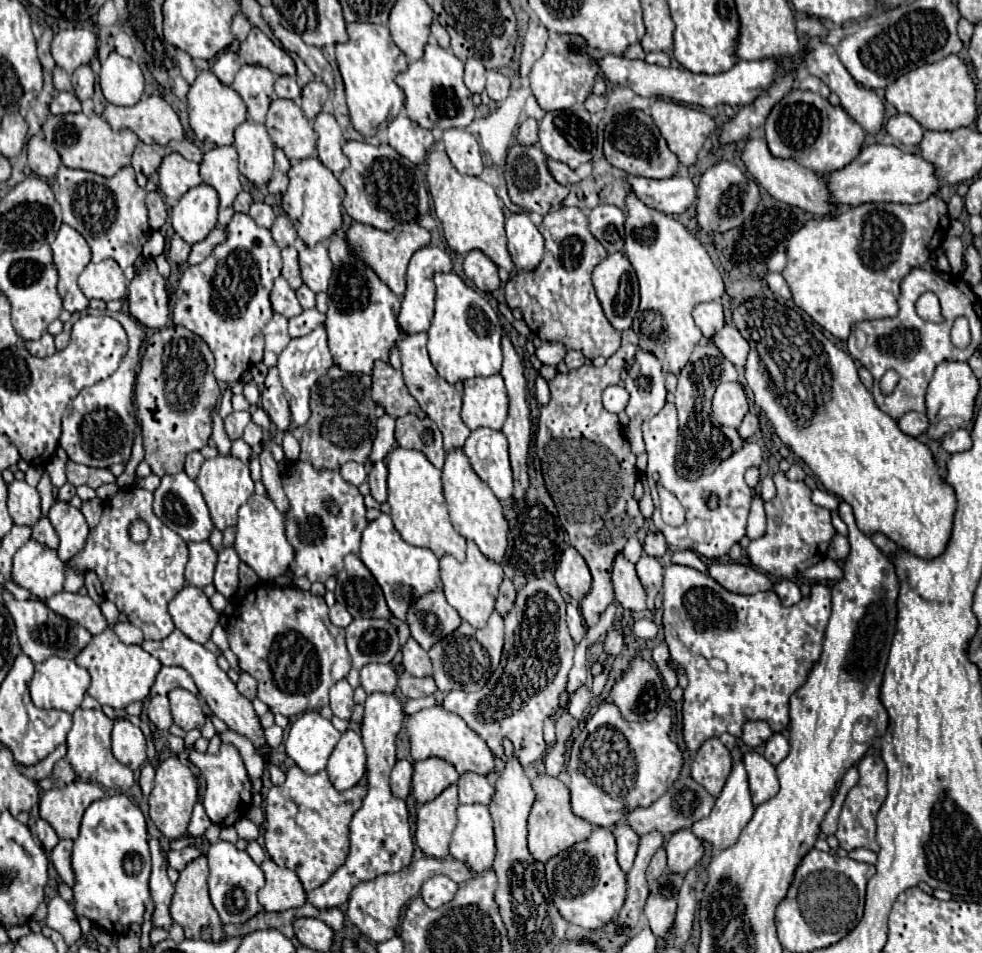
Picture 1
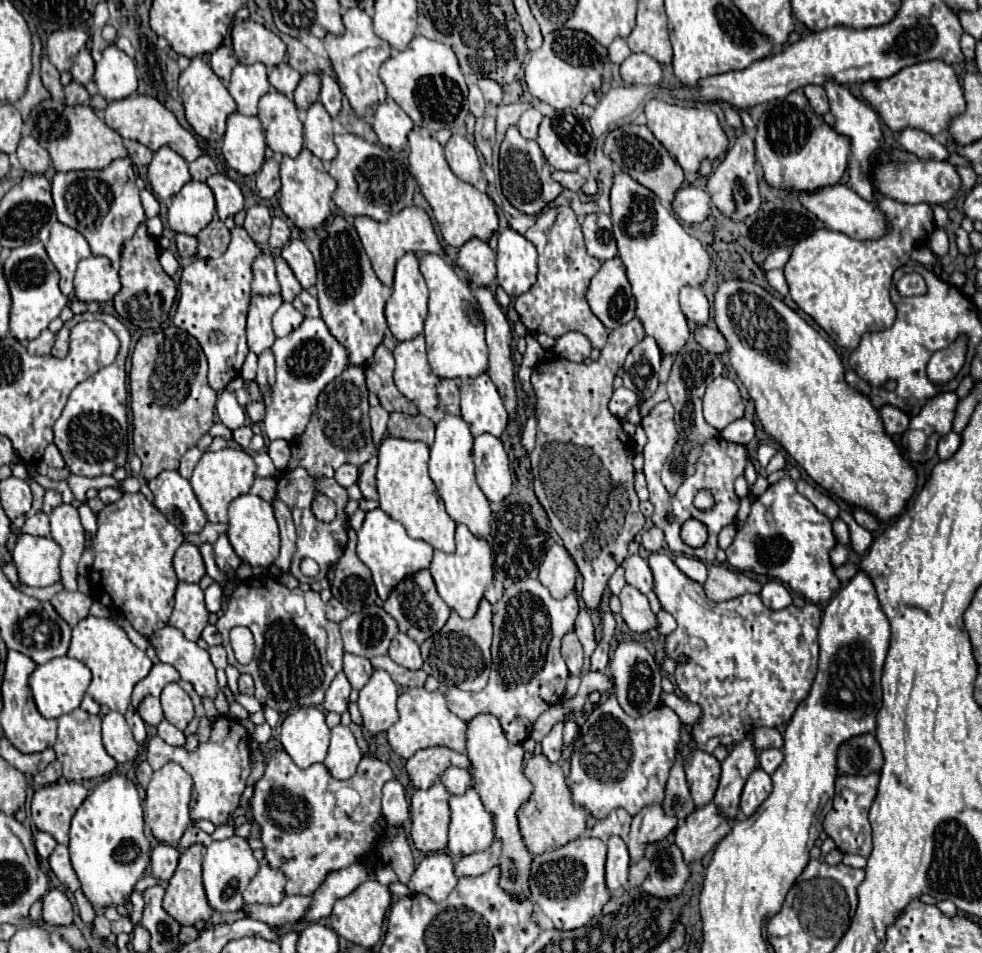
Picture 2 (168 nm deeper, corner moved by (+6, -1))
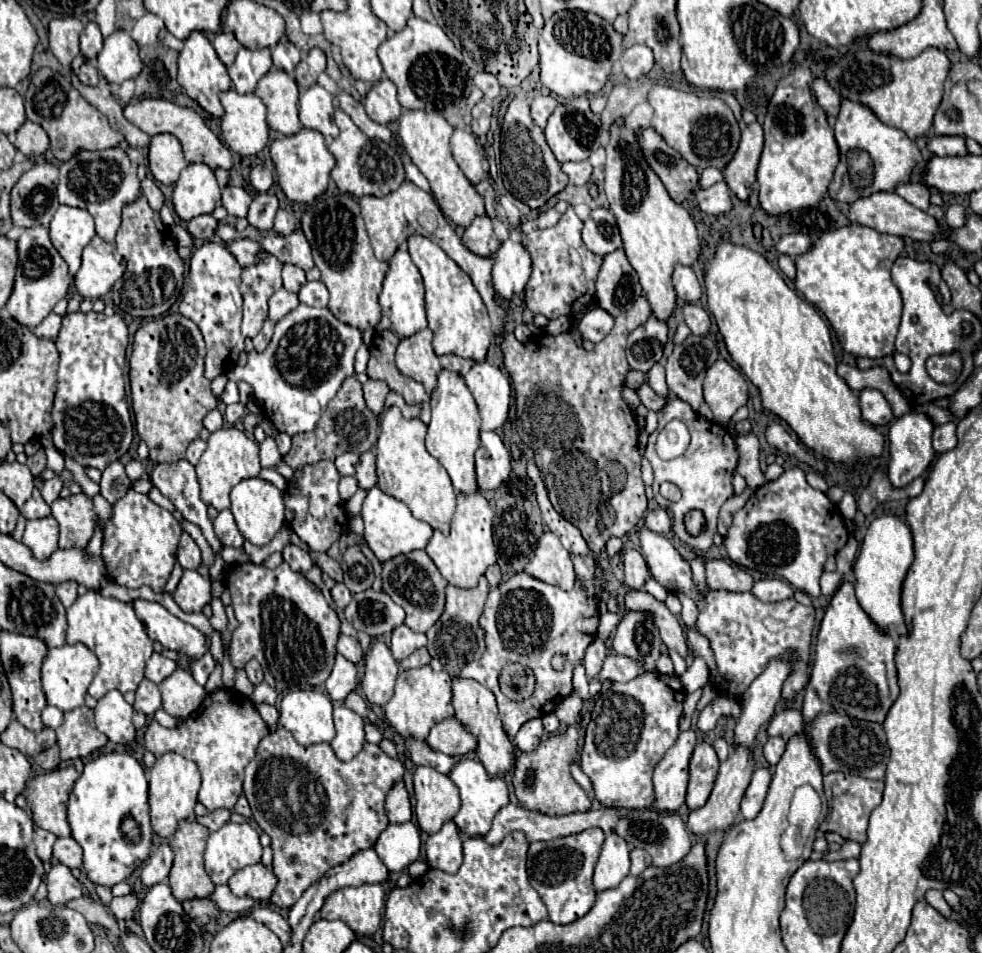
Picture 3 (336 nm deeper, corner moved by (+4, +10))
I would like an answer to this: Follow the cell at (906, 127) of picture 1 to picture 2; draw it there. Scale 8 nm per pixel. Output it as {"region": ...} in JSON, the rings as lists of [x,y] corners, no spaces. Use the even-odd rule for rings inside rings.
{"region":[[[905,129],[899,133],[899,143],[909,153],[921,157],[921,159],[937,159],[945,161],[949,157],[949,149],[943,141],[933,139],[931,135],[917,131],[917,129]]]}

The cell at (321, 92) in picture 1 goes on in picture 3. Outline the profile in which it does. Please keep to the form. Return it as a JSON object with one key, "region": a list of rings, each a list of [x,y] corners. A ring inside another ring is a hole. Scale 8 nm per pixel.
{"region":[[[319,48],[309,50],[295,68],[295,82],[301,90],[307,90],[317,82],[317,76],[325,70],[325,54]]]}

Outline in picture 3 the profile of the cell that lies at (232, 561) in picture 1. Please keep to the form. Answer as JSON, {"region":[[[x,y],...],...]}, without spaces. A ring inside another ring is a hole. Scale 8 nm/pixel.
{"region":[[[221,510],[219,516],[215,518],[215,534],[221,540],[223,546],[231,546],[231,548],[243,548],[243,536],[239,534],[233,514],[229,510]]]}

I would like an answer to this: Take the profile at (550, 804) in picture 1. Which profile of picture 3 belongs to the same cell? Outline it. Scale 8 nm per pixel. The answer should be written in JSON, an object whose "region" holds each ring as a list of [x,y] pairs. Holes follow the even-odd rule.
{"region":[[[573,726],[567,728],[563,734],[555,734],[543,738],[539,746],[531,752],[519,754],[513,772],[513,786],[515,796],[523,808],[535,810],[547,816],[563,816],[571,812],[587,812],[591,808],[591,800],[585,790],[573,780],[569,772],[569,764],[577,754],[577,730]]]}

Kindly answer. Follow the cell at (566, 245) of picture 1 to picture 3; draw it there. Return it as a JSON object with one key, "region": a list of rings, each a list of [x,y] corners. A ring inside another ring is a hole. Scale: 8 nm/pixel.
{"region":[[[557,202],[553,208],[541,212],[535,220],[521,224],[523,244],[533,258],[533,274],[525,286],[525,306],[533,316],[543,314],[549,320],[559,316],[583,314],[595,302],[595,280],[603,258],[593,254],[581,238],[583,222],[567,202]]]}

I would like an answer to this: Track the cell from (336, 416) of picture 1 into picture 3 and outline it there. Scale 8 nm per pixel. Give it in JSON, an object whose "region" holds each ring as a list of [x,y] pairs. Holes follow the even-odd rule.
{"region":[[[349,376],[345,378],[335,398],[329,402],[327,410],[321,414],[321,420],[317,422],[315,430],[293,436],[293,446],[289,454],[283,456],[283,460],[291,468],[301,468],[303,464],[315,464],[319,460],[335,460],[343,452],[363,454],[377,444],[377,434],[379,418],[367,408],[363,400],[363,384],[355,376]]]}

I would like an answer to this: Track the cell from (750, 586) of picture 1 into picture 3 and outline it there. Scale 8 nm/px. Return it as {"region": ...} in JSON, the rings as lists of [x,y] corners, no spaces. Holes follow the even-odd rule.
{"region":[[[721,558],[707,560],[707,586],[713,590],[749,592],[753,588],[753,578],[745,568],[729,564]]]}

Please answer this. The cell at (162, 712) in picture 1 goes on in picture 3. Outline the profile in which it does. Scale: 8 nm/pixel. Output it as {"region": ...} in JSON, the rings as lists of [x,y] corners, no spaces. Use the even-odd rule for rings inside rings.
{"region":[[[143,680],[141,684],[139,684],[139,688],[137,688],[137,698],[135,698],[135,704],[133,704],[133,708],[135,710],[141,710],[147,718],[151,718],[159,708],[161,708],[161,704],[163,704],[163,700],[161,700],[161,690],[159,690],[159,686],[155,684],[155,682],[151,682],[151,680]]]}

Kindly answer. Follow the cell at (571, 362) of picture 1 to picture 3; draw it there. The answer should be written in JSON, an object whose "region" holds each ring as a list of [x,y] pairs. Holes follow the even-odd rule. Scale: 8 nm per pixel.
{"region":[[[593,308],[571,328],[575,328],[583,340],[601,342],[613,328],[613,316],[609,312],[605,312],[603,308]]]}

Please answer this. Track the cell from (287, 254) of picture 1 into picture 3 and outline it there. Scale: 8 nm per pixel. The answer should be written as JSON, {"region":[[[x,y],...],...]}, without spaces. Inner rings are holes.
{"region":[[[293,264],[283,266],[283,288],[289,292],[299,292],[299,288],[305,284],[305,272]]]}

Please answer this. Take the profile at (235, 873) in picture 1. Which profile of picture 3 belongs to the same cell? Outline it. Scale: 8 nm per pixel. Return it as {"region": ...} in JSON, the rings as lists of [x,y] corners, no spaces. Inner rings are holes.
{"region":[[[227,822],[207,840],[205,850],[205,870],[213,884],[227,884],[229,878],[249,864],[261,862],[263,846],[259,834],[245,822]]]}

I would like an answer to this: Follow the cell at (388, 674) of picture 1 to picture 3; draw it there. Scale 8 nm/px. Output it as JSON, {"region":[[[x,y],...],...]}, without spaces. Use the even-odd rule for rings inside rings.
{"region":[[[339,636],[339,642],[337,642],[337,652],[343,654],[347,660],[351,660],[353,664],[357,664],[363,656],[363,650],[359,646],[359,640],[351,638],[351,636]]]}

